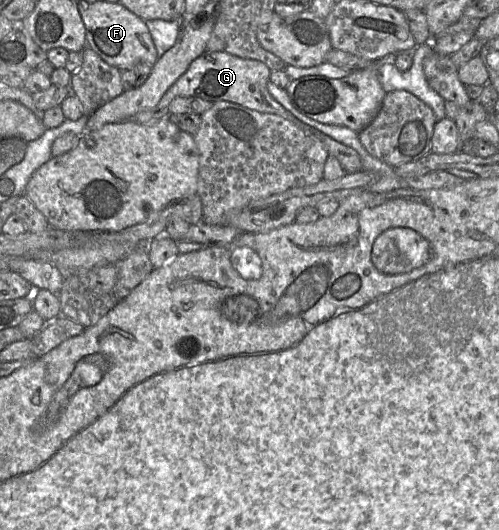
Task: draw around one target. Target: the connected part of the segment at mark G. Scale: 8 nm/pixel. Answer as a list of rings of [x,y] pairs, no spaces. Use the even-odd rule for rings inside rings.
[[[206,51],[196,58],[175,83],[166,91],[154,107],[137,113],[132,120],[140,124],[150,124],[169,117],[169,105],[177,97],[198,97],[211,102],[227,101],[261,113],[277,114],[290,121],[289,112],[270,94],[268,83],[271,70],[264,63],[243,59],[224,52]]]

